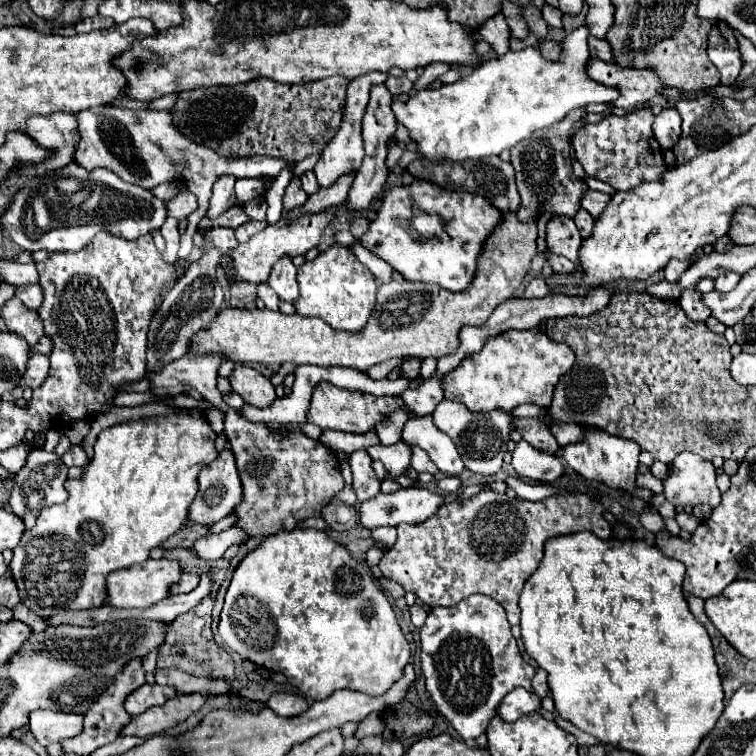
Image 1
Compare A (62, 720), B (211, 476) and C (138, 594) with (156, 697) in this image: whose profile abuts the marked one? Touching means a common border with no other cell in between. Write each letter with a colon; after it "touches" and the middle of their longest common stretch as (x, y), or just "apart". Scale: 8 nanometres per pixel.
A: apart
B: apart
C: apart

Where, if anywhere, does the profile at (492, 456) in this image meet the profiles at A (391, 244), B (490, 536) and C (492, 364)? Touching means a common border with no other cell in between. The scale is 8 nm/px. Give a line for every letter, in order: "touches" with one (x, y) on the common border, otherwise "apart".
A: apart
B: apart
C: touches (473, 410)

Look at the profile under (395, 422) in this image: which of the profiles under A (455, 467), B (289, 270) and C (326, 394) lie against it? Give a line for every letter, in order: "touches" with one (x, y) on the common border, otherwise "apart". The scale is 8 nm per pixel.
A: touches (402, 429)
B: apart
C: touches (388, 417)

